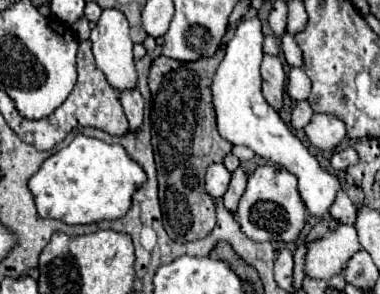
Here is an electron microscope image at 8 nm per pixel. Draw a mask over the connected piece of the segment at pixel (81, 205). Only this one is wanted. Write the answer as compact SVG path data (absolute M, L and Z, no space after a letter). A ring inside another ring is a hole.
M75 134L75 138L49 156L37 174L29 178L29 190L35 198L41 218L55 218L69 226L117 220L131 208L133 192L147 180L145 172L133 162L123 146L105 144L97 138Z

